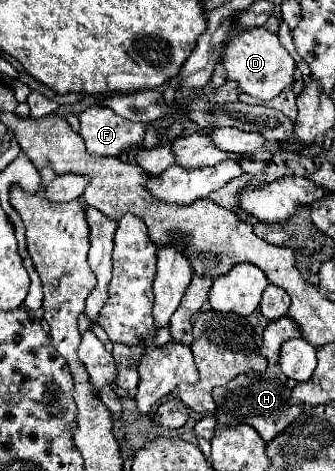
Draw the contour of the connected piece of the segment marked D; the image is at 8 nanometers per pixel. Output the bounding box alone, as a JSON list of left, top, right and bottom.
[223,28,295,100]

